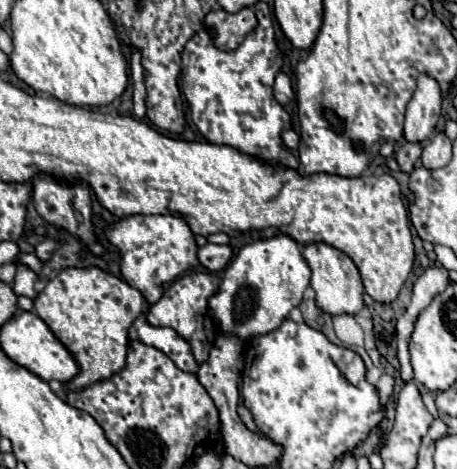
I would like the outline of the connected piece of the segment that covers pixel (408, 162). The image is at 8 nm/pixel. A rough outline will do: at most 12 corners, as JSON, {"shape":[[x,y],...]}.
{"shape":[[427,142],[407,144],[397,150],[401,172],[413,170],[415,160],[421,156]]}

